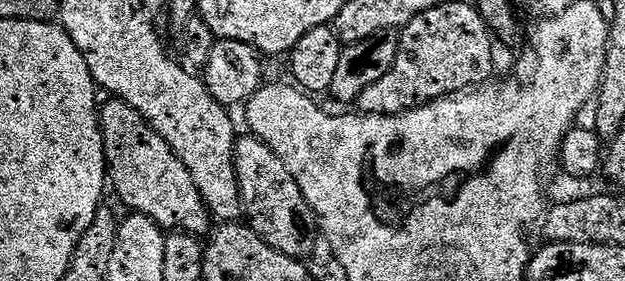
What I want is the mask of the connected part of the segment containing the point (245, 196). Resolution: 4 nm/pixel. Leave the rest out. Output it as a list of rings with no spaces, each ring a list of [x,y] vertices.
[[[252,134],[240,137],[233,151],[237,185],[244,219],[267,246],[294,258],[306,258],[319,244],[319,220],[314,205],[303,198],[291,170],[262,140]]]

